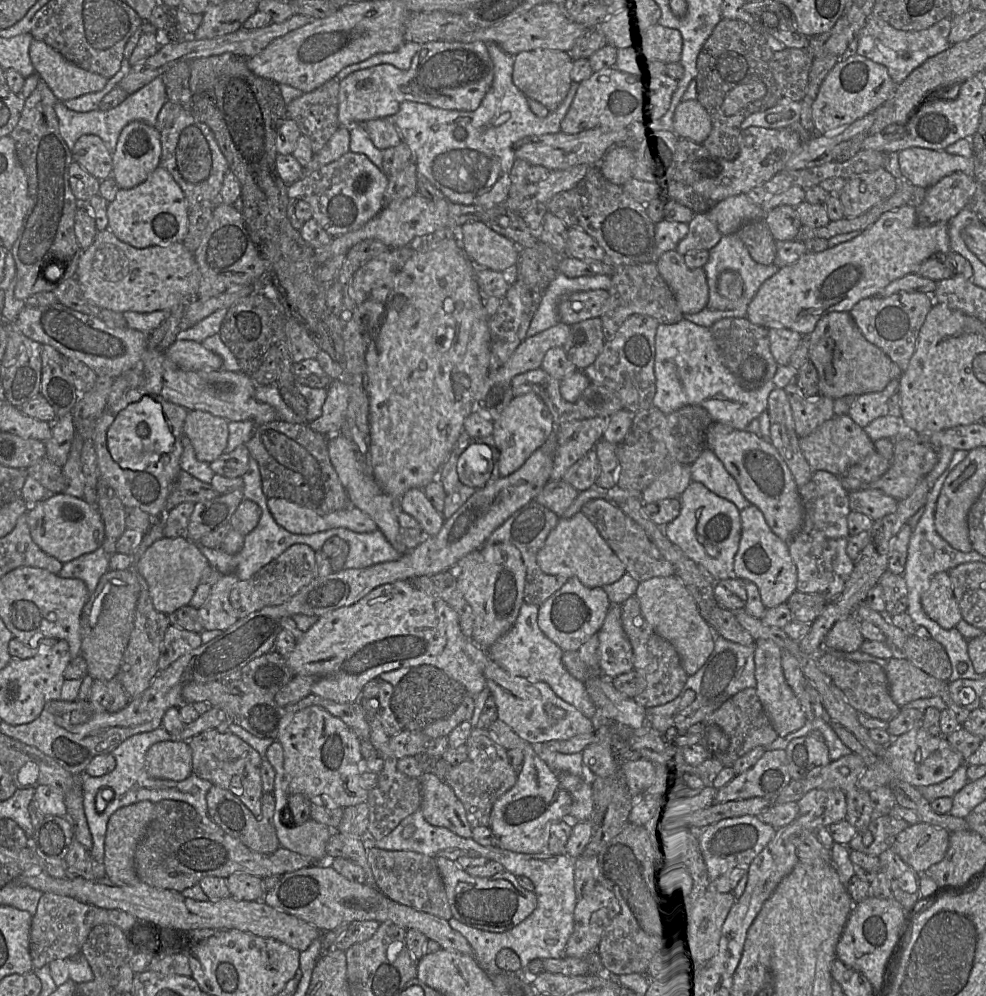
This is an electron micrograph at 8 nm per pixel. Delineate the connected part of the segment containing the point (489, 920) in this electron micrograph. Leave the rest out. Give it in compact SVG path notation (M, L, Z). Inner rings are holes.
M436 857L452 917L461 923L487 932L502 933L524 921L537 907L534 892L524 889L516 876L503 871L490 878L473 877L445 857Z

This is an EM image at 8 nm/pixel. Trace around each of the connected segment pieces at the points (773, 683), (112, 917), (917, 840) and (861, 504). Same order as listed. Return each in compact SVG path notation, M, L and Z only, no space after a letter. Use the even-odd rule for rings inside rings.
M765 639L755 640L754 646L756 692L776 733L784 737L802 728L807 718L798 698L785 680L781 664L781 649L773 641Z
M43 893L30 929L30 957L33 969L39 969L57 959L65 959L81 953L91 930L101 924L116 925L123 931L138 920L134 915L119 909L104 909L54 893Z
M920 822L899 833L891 848L905 864L924 873L944 858L949 841L947 830Z
M864 488L849 492L849 506L851 511L863 513L876 521L893 513L898 501L879 489Z

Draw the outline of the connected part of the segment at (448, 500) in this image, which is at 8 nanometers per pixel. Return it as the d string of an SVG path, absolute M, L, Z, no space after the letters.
M462 431L453 450L451 451L449 458L441 467L437 479L443 485L445 491L445 503L442 515L445 520L449 519L454 513L478 490L474 486L469 486L463 484L457 474L457 463L461 454L466 450L466 448L472 443L482 443L490 447L493 455L493 470L487 481L487 483L492 483L500 478L498 470L498 458L499 450L495 445L493 435L479 438L471 439L470 436Z

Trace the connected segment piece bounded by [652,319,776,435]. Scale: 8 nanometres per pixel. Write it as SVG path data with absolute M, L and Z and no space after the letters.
M687 319L675 324L659 324L655 336L654 374L656 392L652 406L663 413L672 413L686 405L705 408L714 422L738 430L760 434L758 417L768 408L768 397L776 385L768 381L757 390L746 390L722 363L710 328Z

